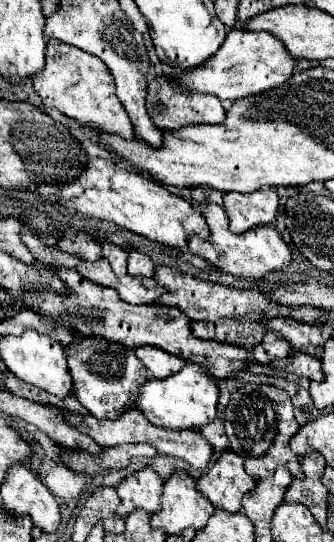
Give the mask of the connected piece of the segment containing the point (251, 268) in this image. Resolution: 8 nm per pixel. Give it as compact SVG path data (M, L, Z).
M202 203L202 217L206 219L208 227L210 227L210 237L208 239L200 239L200 237L190 237L188 241L188 249L202 257L204 261L208 261L210 265L232 273L236 277L242 279L260 279L270 271L276 269L284 269L290 261L290 249L288 245L282 241L280 233L270 227L270 225L260 225L258 229L250 229L250 233L230 233L228 231L228 217L224 213L224 209L216 203Z

